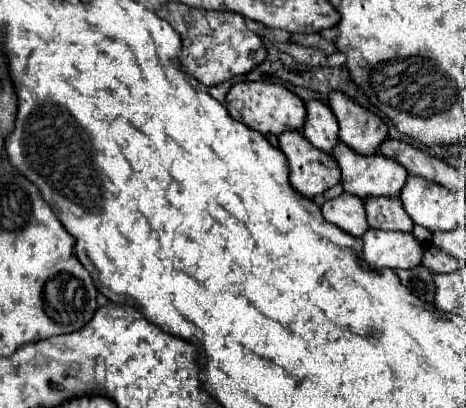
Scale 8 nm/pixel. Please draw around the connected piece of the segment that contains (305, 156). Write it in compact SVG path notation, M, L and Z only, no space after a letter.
M299 131L279 135L279 149L289 161L289 183L303 197L315 199L339 183L341 171L337 161L317 151Z

